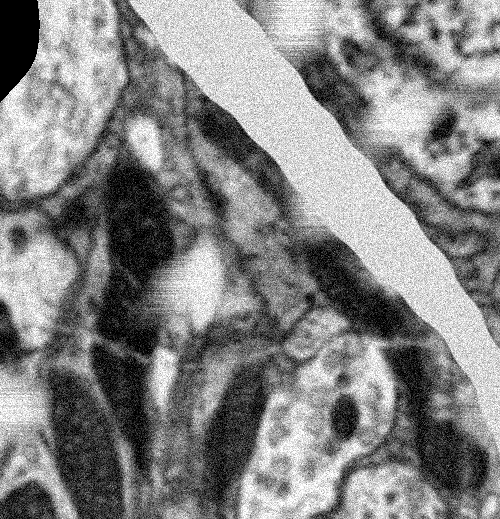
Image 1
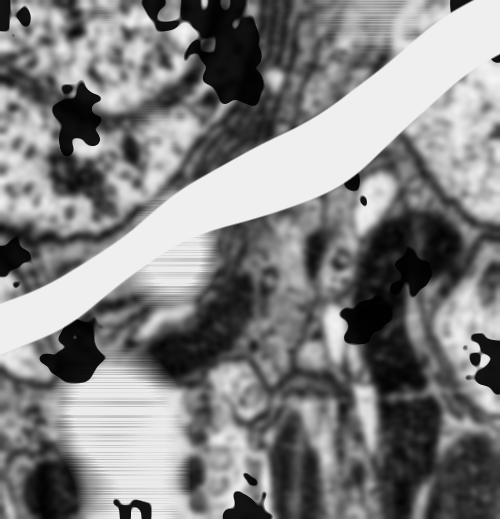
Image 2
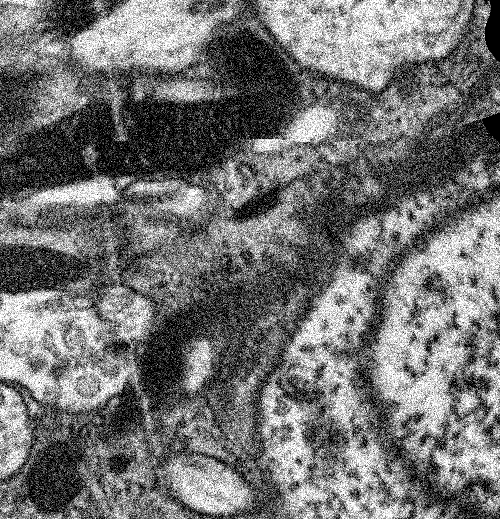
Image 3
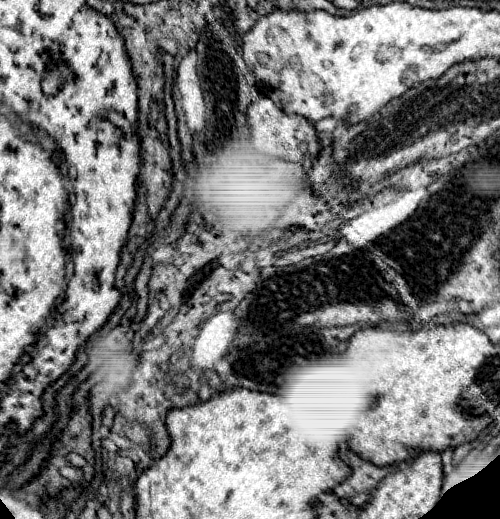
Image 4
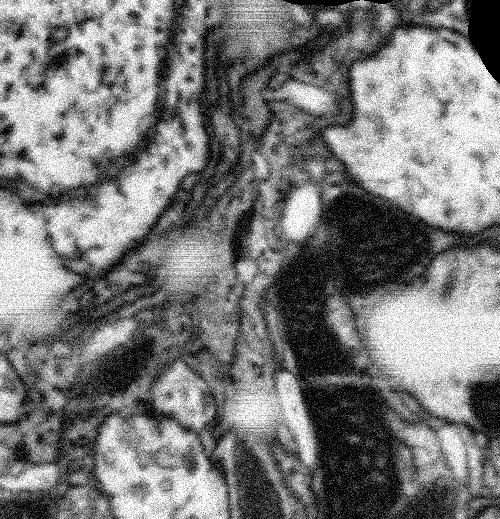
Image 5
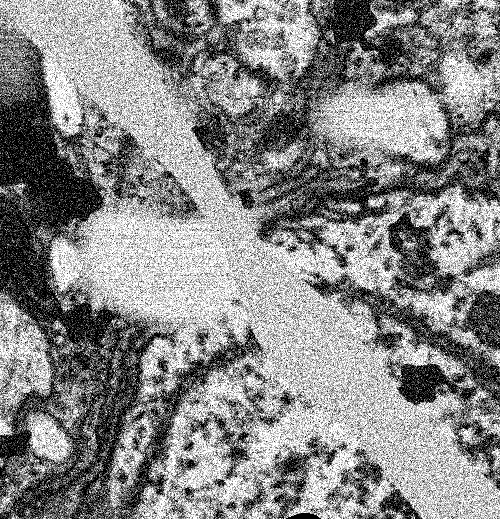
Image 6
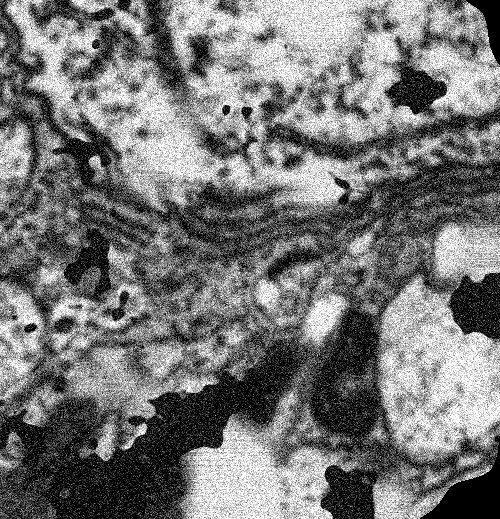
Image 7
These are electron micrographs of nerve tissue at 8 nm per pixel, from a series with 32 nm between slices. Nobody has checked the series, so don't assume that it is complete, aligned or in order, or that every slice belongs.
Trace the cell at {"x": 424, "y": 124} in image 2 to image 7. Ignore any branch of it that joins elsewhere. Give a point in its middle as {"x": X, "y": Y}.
{"x": 466, "y": 364}

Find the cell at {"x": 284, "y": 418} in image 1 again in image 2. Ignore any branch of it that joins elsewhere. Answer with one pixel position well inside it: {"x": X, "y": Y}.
{"x": 197, "y": 464}

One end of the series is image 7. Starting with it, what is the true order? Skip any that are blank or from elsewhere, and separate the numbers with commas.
7, 6, 5, 4, 3, 2, 1

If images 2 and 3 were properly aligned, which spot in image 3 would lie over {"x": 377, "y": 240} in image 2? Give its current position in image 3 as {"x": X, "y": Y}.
{"x": 281, "y": 127}

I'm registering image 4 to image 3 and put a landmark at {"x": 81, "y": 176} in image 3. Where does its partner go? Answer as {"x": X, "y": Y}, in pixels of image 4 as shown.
{"x": 383, "y": 241}

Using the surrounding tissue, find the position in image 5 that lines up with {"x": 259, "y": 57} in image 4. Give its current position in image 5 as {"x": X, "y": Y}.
{"x": 120, "y": 425}

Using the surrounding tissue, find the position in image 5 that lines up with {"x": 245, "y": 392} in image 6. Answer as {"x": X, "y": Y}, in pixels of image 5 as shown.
{"x": 98, "y": 138}

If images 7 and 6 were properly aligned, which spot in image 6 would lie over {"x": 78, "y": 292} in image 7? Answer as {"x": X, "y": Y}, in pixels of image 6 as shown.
{"x": 251, "y": 107}

